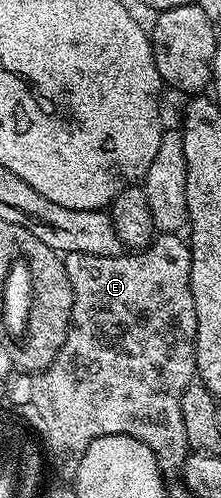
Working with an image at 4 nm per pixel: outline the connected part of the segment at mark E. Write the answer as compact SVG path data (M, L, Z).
M157 235L149 247L135 254L95 256L89 252L69 252L63 257L74 290L72 325L58 358L44 371L29 375L20 396L29 414L36 419L50 468L64 479L61 481L68 482L75 477L84 451L95 439L131 433L130 422L136 421L132 412L140 404L160 400L160 404L168 404L168 412L176 412L176 396L182 398L180 388L185 391L188 388L184 380L191 384L197 379L196 311L190 282L192 250L189 241L182 237Z

